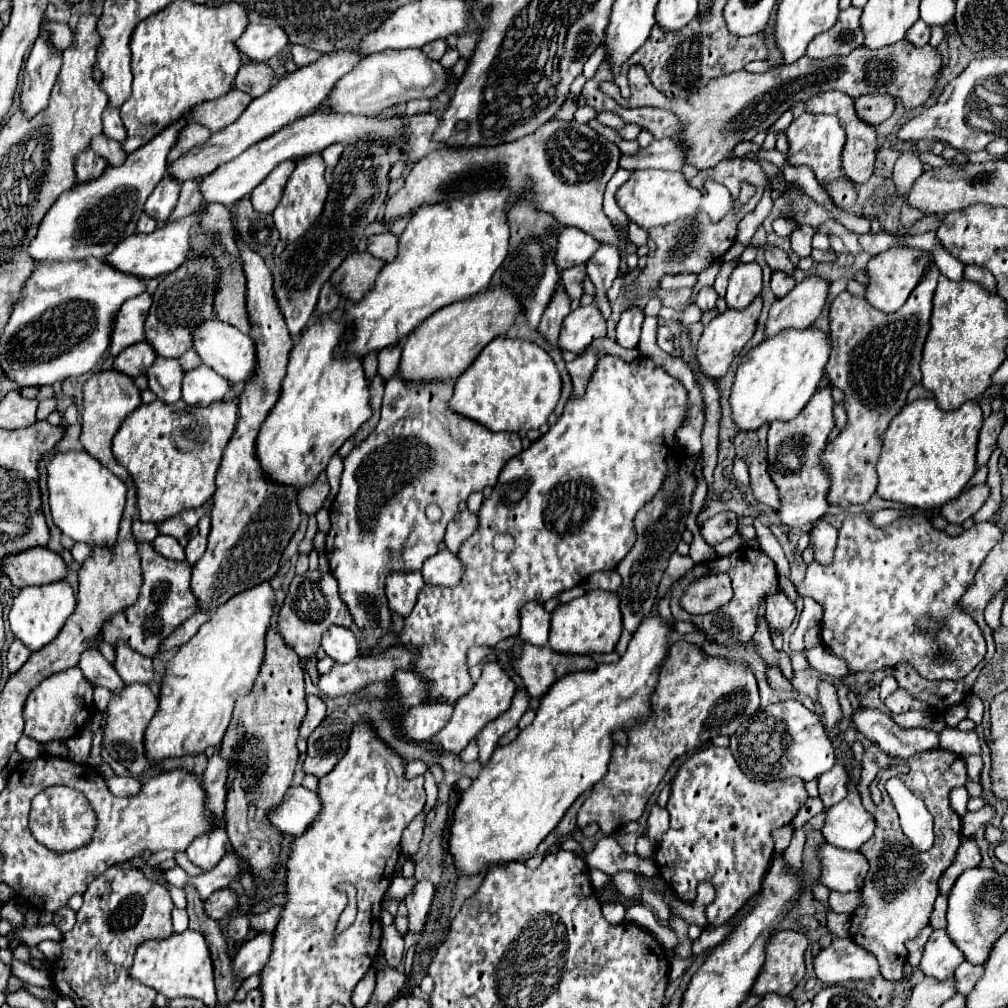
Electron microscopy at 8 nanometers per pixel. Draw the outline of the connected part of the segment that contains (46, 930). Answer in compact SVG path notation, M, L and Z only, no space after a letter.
M51 924L45 927L40 927L39 925L32 928L24 927L19 931L13 929L7 937L10 942L17 937L20 942L25 942L29 947L33 947L43 940L57 940L59 942L61 936L63 934Z

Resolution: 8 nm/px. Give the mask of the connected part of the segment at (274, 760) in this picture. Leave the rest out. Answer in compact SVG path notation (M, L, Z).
M269 628L265 658L253 690L235 702L233 718L221 740L221 756L229 764L225 832L233 850L243 856L263 880L273 878L275 858L281 848L281 834L277 828L271 828L267 812L283 800L299 760L295 742L299 736L299 724L307 712L303 678L305 670L301 658L277 632L273 632L273 628Z

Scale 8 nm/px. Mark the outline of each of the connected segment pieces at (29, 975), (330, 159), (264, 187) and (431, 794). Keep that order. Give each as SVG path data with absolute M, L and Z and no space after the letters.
M14 956L12 957L12 974L20 978L26 983L38 986L38 987L50 987L52 985L52 979L47 971L41 970L41 969L36 969L32 967L30 964L13 964L13 958L16 959Z
M331 144L331 146L327 146L325 150L323 150L323 160L325 160L325 164L329 166L329 168L333 168L335 164L337 164L337 160L339 160L339 156L341 156L341 152L343 152L343 144Z
M289 160L289 162L281 162L279 166L275 166L271 170L271 174L251 192L251 204L257 212L267 212L271 214L281 196L283 196L283 184L287 182L287 176L291 174L291 168L295 168L295 162Z
M427 770L423 776L425 780L424 788L427 796L423 811L428 813L436 804L438 788L434 777L429 770Z

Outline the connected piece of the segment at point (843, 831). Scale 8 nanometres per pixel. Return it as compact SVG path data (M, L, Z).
M851 782L847 796L825 810L827 818L821 828L823 838L845 850L859 850L863 842L867 842L873 836L875 820L873 816L863 808L859 794L855 792L855 784Z

